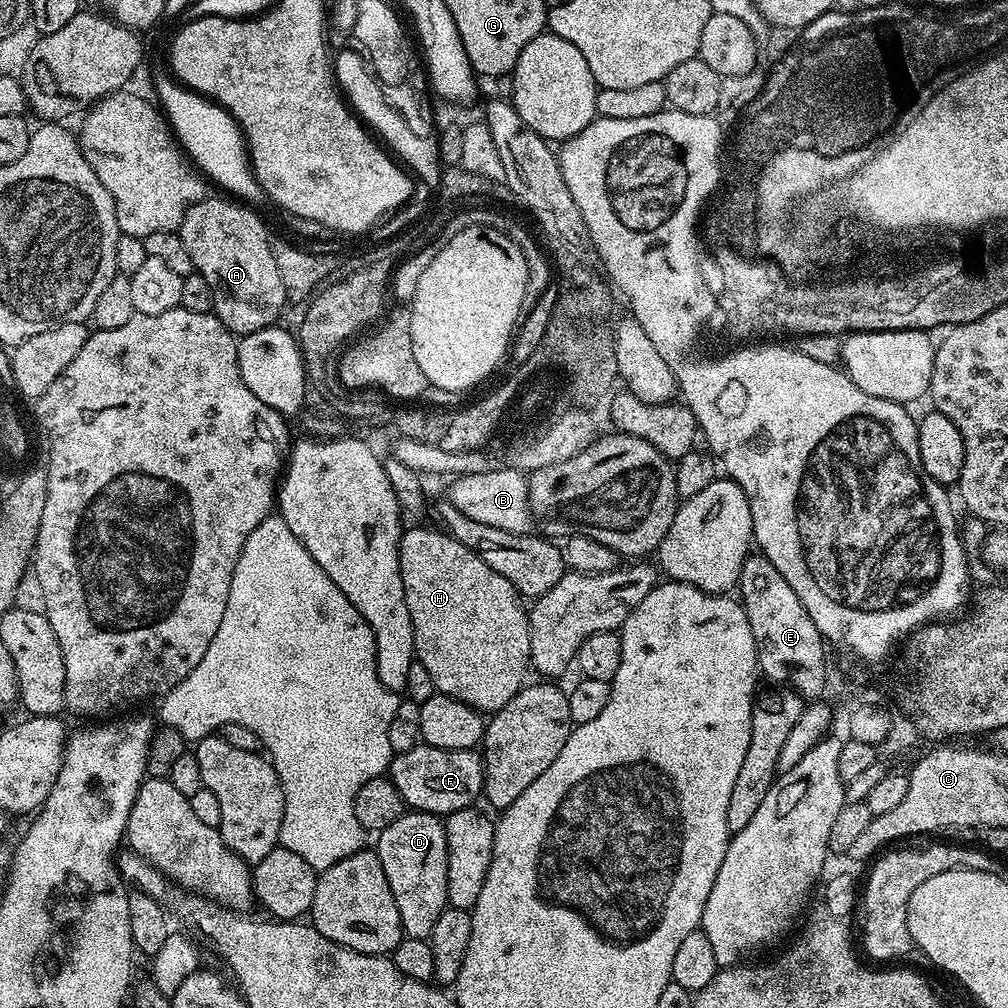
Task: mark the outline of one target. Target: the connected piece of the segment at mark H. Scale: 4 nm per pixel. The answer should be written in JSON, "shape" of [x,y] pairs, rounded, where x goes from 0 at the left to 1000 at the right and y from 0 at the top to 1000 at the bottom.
{"shape":[[[409,522],[397,534],[399,581],[411,621],[413,655],[423,661],[436,689],[466,698],[477,708],[498,704],[525,674],[525,604],[512,582],[486,565],[470,546],[436,523],[417,523]]]}

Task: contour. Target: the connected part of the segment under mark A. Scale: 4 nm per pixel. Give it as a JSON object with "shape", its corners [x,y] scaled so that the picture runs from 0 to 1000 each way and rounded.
{"shape":[[[203,196],[185,208],[177,227],[181,244],[185,244],[185,249],[188,251],[192,270],[199,273],[207,285],[209,309],[213,310],[230,330],[245,331],[271,324],[277,318],[274,316],[277,315],[282,302],[284,303],[280,276],[276,276],[276,264],[272,264],[271,239],[266,238],[266,226],[258,219],[254,208],[233,197],[222,197],[226,198]]]}

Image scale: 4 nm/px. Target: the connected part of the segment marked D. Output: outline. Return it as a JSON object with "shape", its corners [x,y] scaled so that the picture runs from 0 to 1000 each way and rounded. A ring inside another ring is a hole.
{"shape":[[[412,804],[402,805],[401,809],[395,812],[395,815],[387,815],[372,830],[373,838],[371,844],[373,850],[379,855],[379,864],[383,866],[383,875],[387,875],[387,887],[391,887],[391,899],[395,899],[395,911],[401,920],[401,928],[407,931],[419,931],[425,933],[431,923],[431,915],[435,915],[435,907],[438,907],[441,901],[445,900],[444,884],[442,883],[442,871],[444,870],[444,840],[442,839],[442,823],[440,822],[440,813],[438,811],[427,808],[426,806],[415,806]]]}

